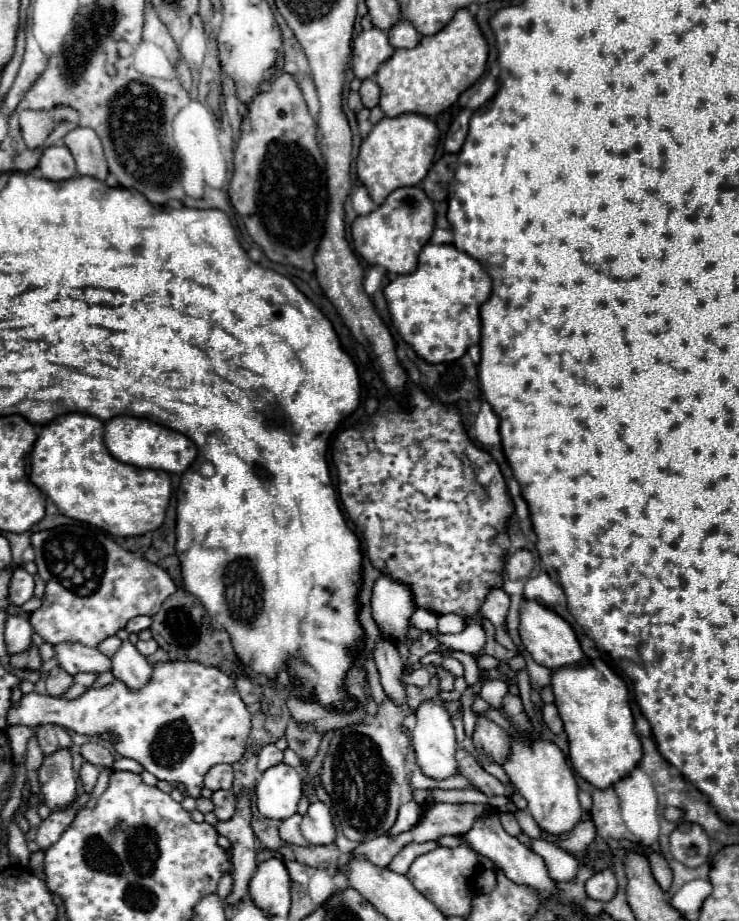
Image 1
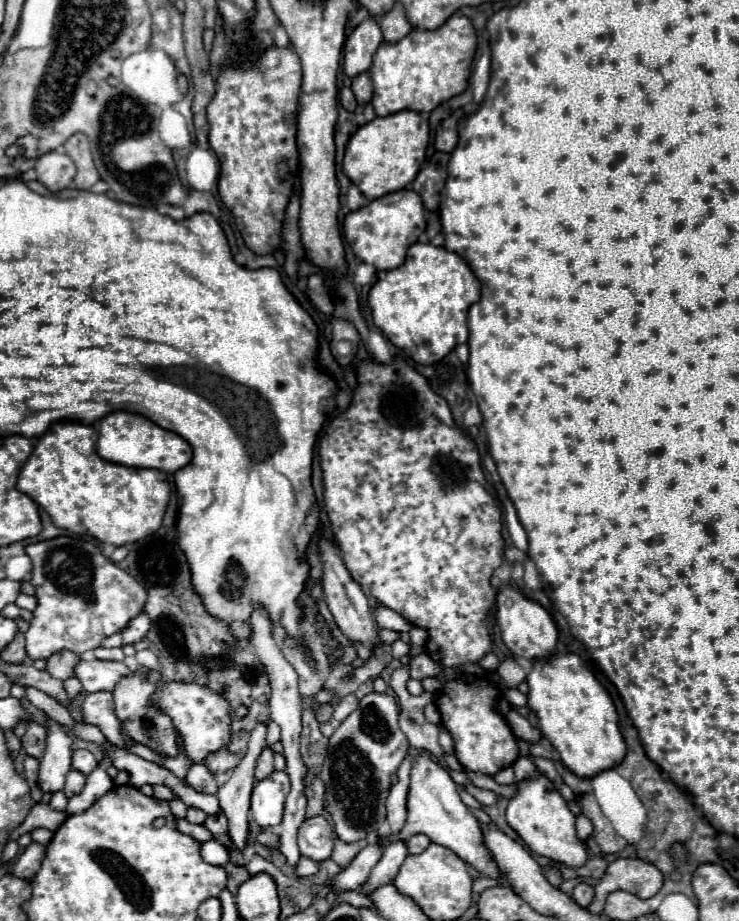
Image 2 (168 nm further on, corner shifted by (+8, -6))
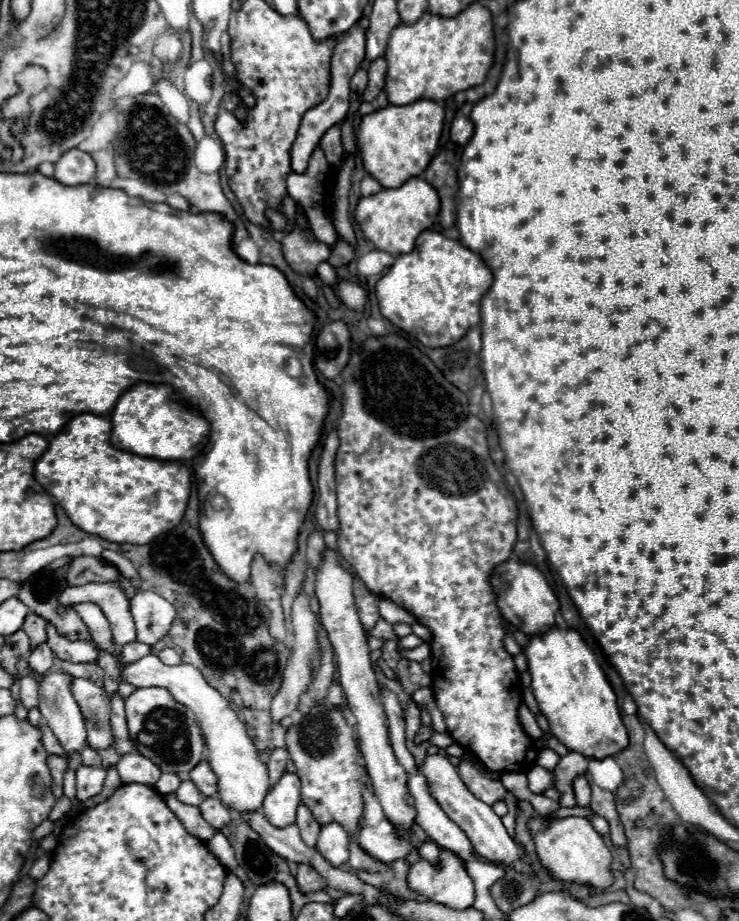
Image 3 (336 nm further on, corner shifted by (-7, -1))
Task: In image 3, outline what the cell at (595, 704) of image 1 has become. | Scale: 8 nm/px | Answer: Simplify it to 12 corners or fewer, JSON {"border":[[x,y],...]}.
{"border":[[576,629],[528,637],[552,735],[588,759],[628,745],[616,695]]}

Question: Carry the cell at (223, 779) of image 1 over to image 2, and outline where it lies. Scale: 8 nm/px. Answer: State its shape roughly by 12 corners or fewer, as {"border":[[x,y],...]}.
{"border":[[191,764],[187,784],[217,794],[217,780],[205,764]]}

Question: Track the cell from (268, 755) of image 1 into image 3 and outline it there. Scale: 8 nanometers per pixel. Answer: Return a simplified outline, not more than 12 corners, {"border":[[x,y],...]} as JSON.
{"border":[[274,749],[268,757],[270,783],[286,771],[288,751]]}

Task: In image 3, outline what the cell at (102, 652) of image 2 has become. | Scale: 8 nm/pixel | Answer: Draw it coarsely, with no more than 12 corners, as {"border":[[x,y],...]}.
{"border":[[146,643],[122,645],[122,661],[134,663],[152,653]]}

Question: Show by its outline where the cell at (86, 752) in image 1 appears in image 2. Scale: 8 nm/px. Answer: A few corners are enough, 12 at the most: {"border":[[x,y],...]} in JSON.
{"border":[[89,750],[73,752],[73,768],[91,774],[99,760]]}

